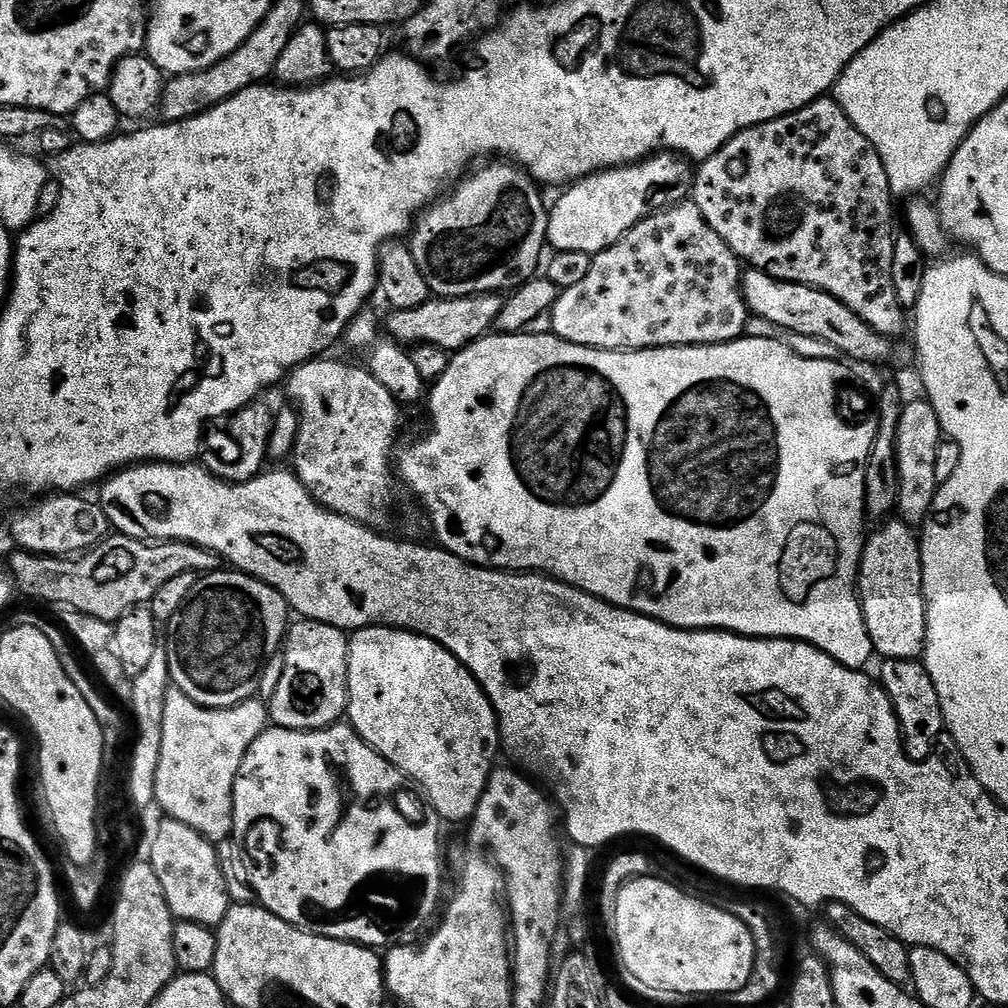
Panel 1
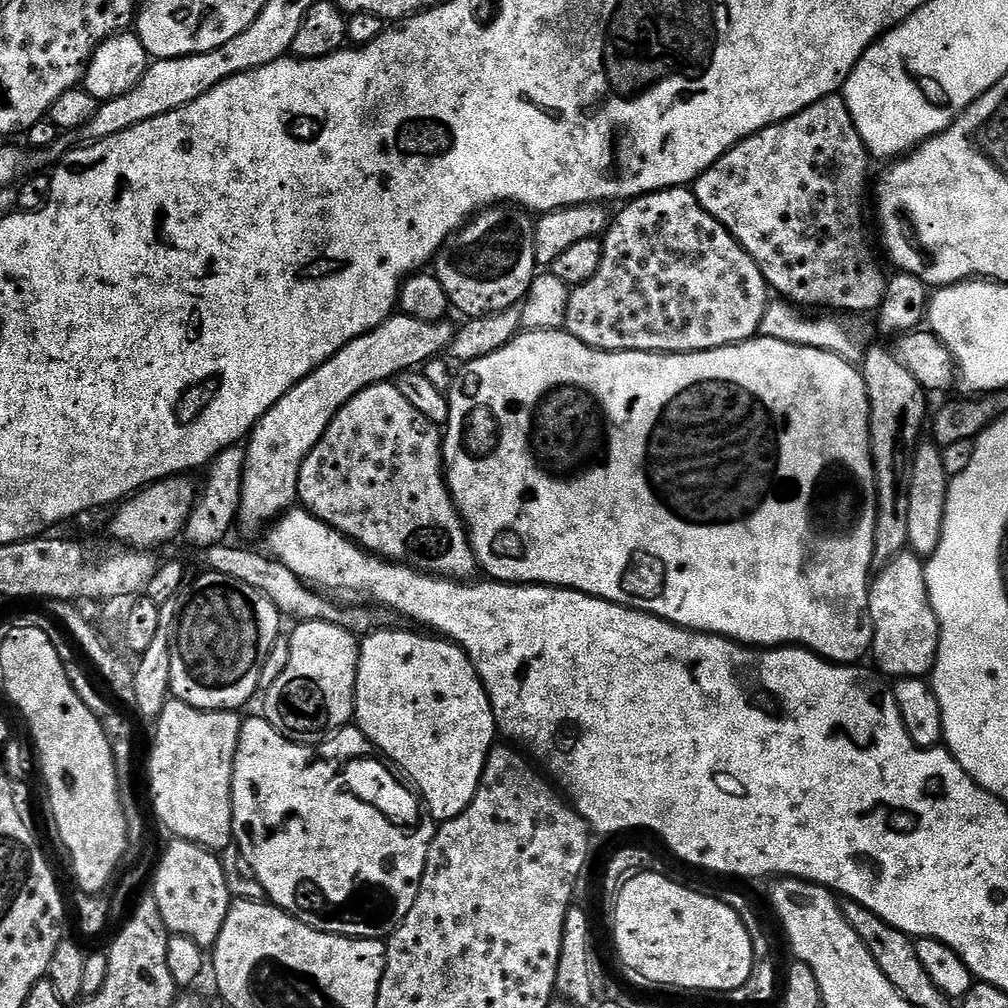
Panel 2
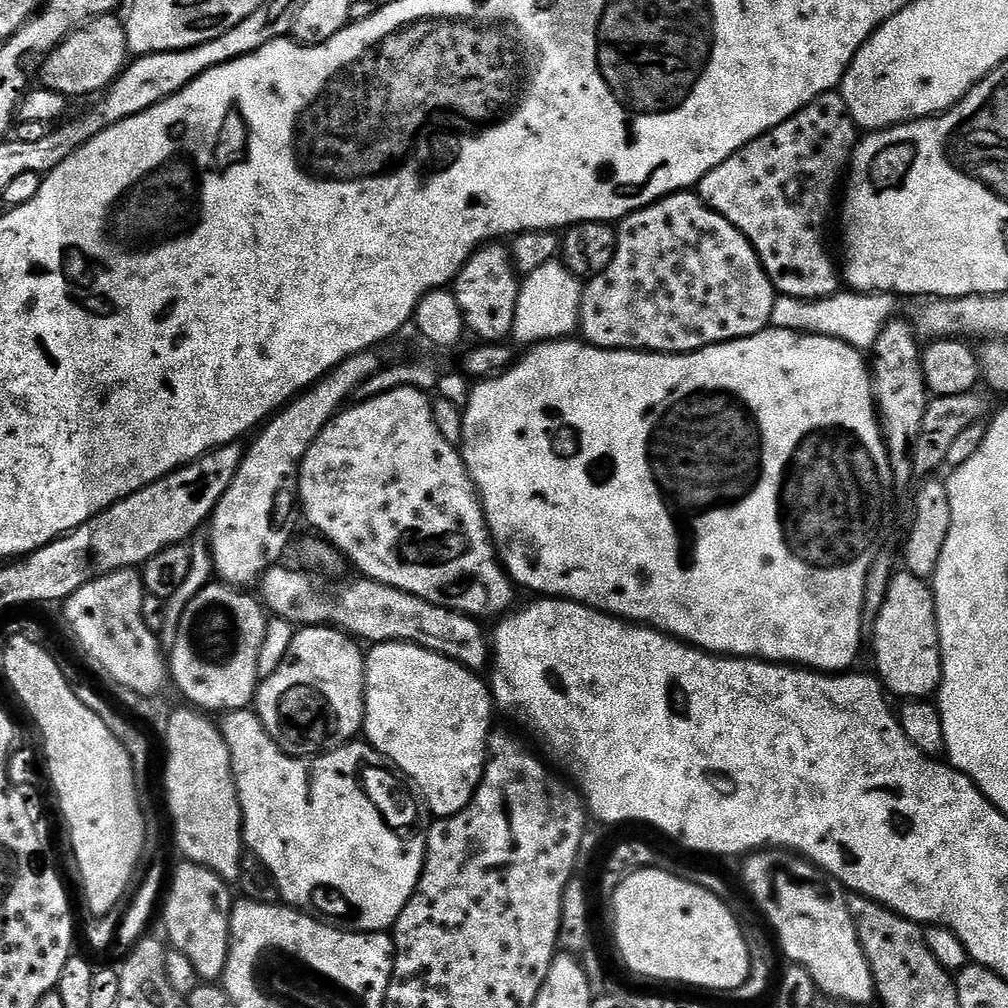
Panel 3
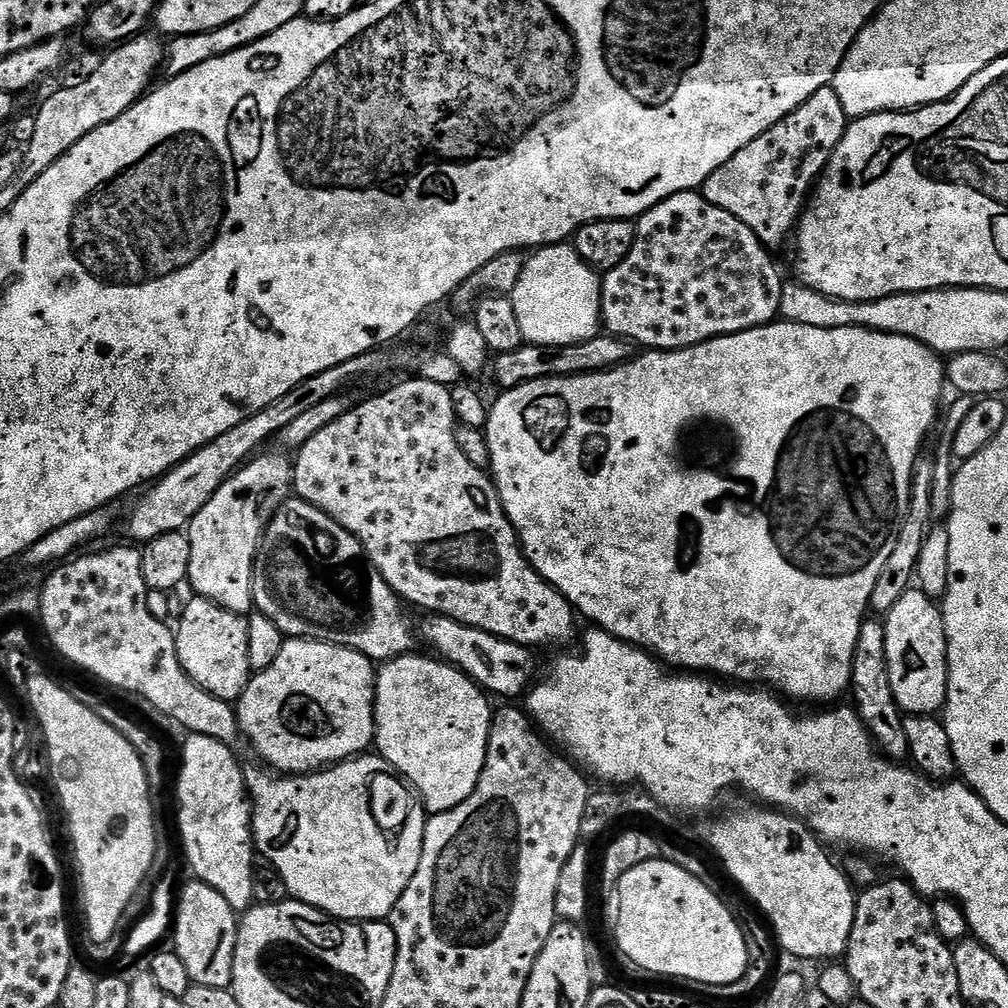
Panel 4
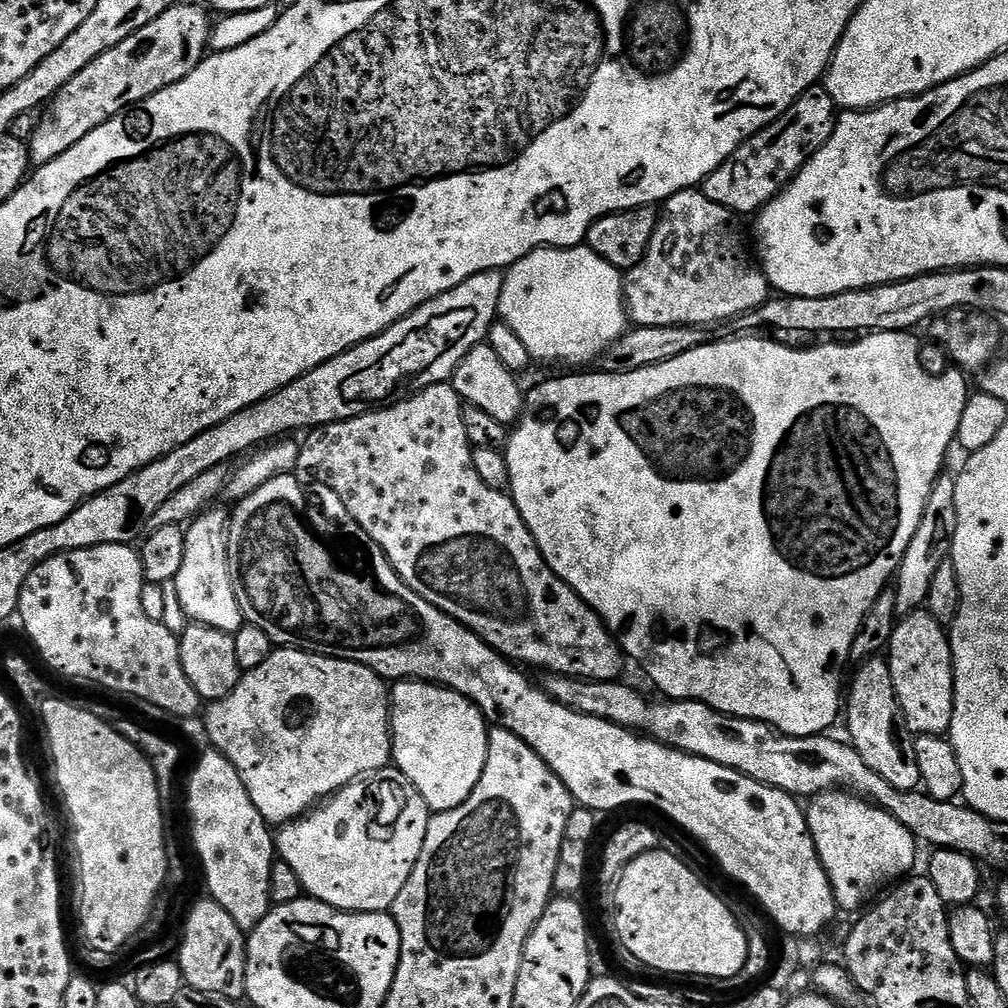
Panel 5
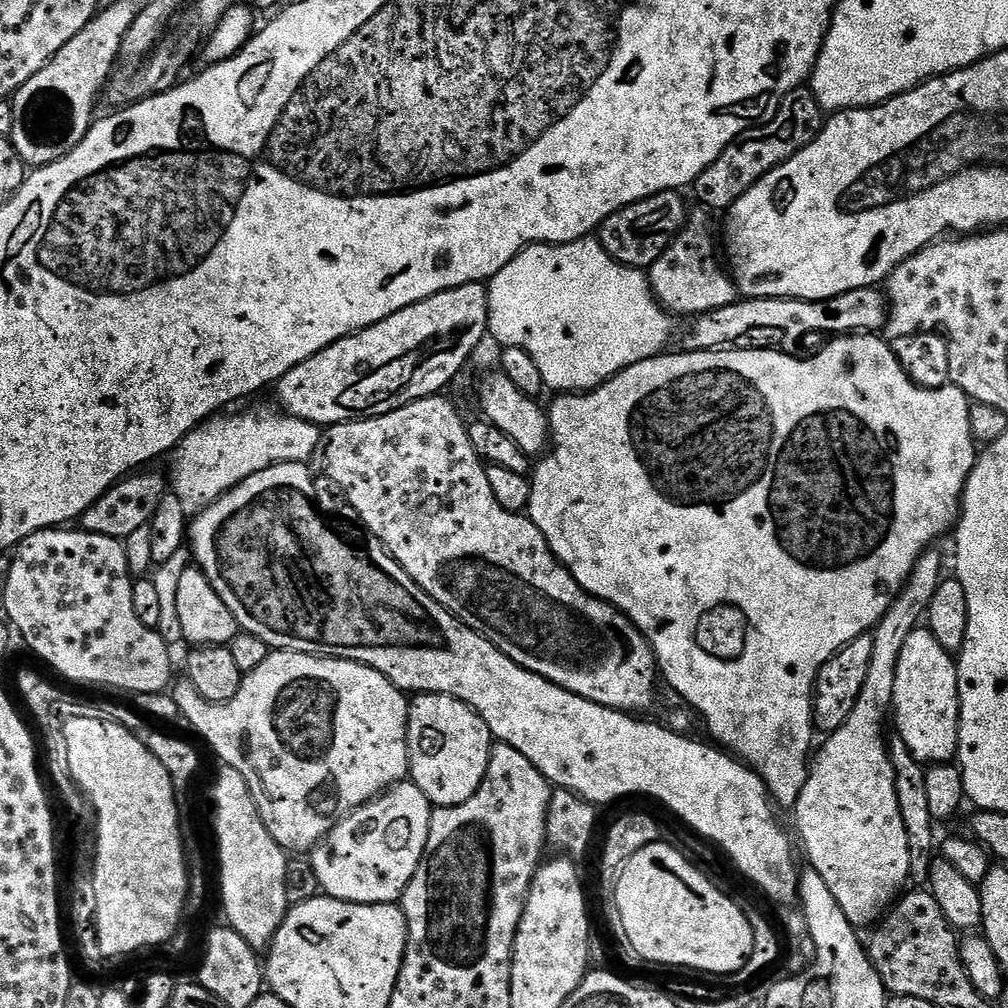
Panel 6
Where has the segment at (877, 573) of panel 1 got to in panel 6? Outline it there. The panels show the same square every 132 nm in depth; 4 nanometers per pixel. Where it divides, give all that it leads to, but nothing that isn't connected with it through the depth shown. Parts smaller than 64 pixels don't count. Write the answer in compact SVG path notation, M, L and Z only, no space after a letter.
M917 626L898 654L898 674L894 674L891 711L896 716L895 735L925 766L946 764L957 759L960 750L960 695L953 653L942 650L938 638L927 627Z

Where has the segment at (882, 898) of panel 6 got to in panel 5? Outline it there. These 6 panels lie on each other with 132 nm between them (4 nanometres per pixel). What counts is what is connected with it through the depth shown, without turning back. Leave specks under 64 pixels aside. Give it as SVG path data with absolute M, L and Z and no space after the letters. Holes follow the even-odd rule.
M942 474L936 480L934 490L927 499L922 521L919 523L918 530L915 531L914 538L910 540L910 546L907 547L906 554L894 577L895 608L899 617L903 618L912 612L919 611L927 603L935 571L951 555L958 516L956 479L953 475L948 475ZM843 790L824 792L809 804L812 805L806 808L808 829L832 884L837 905L843 911L845 908L848 912L859 913L875 892L883 893L913 871L918 841L898 818L886 814L886 810Z

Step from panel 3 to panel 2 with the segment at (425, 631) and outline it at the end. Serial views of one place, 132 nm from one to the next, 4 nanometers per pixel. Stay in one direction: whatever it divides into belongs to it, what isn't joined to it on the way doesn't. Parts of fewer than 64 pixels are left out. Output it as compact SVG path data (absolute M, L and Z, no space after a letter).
M225 542L207 549L203 556L205 562L208 563L207 571L226 574L226 578L234 578L238 582L246 582L246 586L254 586L254 590L266 594L266 598L270 598L270 602L274 602L281 617L288 619L289 616L292 622L328 620L332 624L342 625L353 634L367 634L381 627L379 611L368 606L335 608L332 605L335 603L327 595L321 594L317 589L305 584L303 580L299 580L290 569L272 559L271 555L261 552L255 552L252 548L235 548L232 542Z

